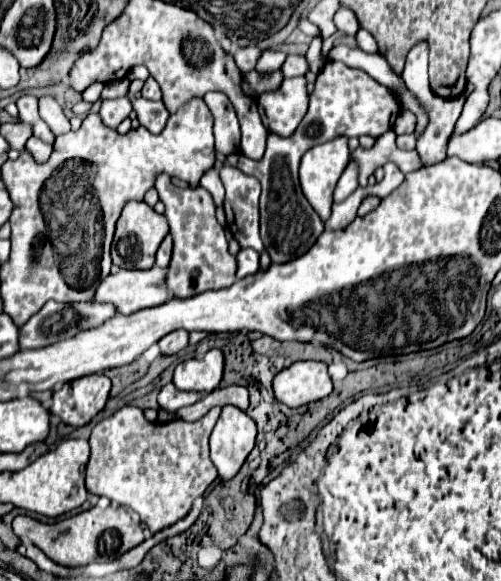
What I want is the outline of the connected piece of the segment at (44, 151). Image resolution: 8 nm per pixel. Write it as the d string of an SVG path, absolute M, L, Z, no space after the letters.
M30 137L28 143L26 143L26 149L32 153L32 157L34 157L38 163L46 161L46 159L50 157L50 153L52 153L52 145L44 143L44 141L38 139L38 137Z

